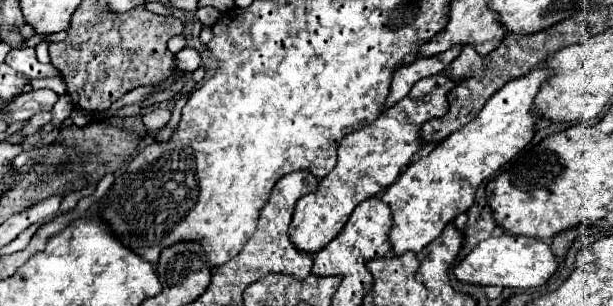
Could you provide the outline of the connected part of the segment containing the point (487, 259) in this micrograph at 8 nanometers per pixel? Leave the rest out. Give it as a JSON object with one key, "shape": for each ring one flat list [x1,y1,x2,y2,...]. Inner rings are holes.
{"shape":[[503,233,501,237,489,237,481,241,465,259,461,259,453,267,453,273,459,281,483,287,499,285,499,287,529,289,529,287,541,287,555,273,555,269,557,269,557,259,545,241]]}

